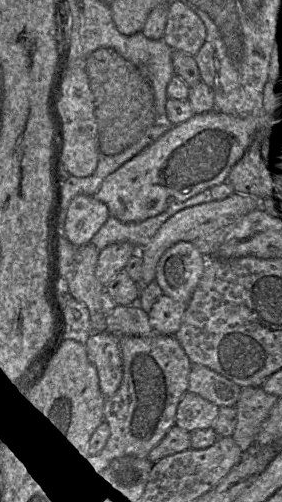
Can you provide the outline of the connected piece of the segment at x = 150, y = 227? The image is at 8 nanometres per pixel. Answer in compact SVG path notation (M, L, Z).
M205 189L195 196L171 204L165 211L140 222L122 222L113 216L94 235L91 242L99 250L117 242L129 242L137 250L143 249L156 234L161 225L178 211L196 204L213 200L210 189Z

